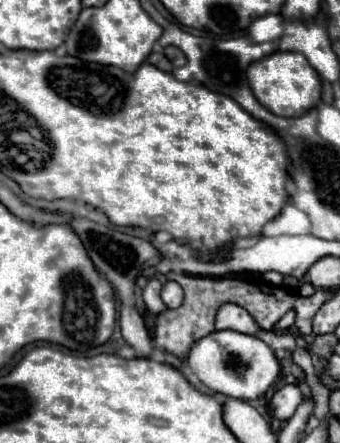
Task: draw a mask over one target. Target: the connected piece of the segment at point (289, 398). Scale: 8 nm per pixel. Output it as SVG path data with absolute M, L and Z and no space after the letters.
M283 385L281 389L275 391L275 395L269 401L271 415L277 417L279 421L287 421L295 413L301 401L303 401L303 393L299 391L297 385Z

